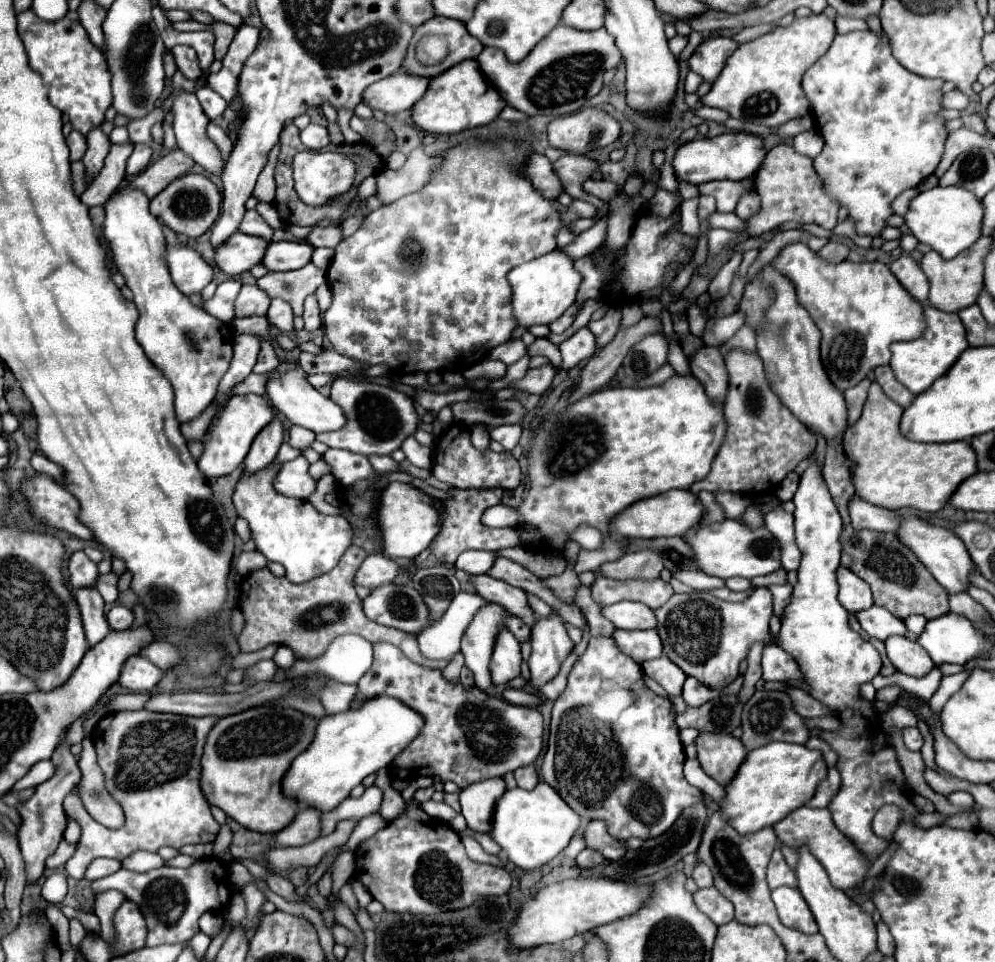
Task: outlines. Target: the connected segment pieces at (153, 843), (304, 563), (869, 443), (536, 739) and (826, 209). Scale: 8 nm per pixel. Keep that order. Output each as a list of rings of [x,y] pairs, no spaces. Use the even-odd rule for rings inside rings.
[[[138,710],[138,712],[114,712],[96,724],[96,728],[92,730],[92,742],[96,746],[98,766],[104,774],[106,790],[122,806],[126,822],[122,828],[110,830],[110,828],[98,824],[88,812],[74,812],[74,792],[70,792],[64,800],[64,810],[66,810],[68,818],[78,822],[82,836],[76,844],[74,856],[64,864],[64,870],[68,876],[84,878],[88,864],[100,856],[124,860],[136,850],[158,852],[162,846],[182,848],[186,844],[200,844],[200,842],[216,840],[220,824],[214,820],[210,806],[200,790],[200,758],[202,758],[206,736],[208,736],[210,728],[216,724],[216,720],[218,720],[216,716],[192,718],[192,716],[180,716],[180,714]]]
[[[270,464],[256,474],[242,476],[234,492],[234,506],[238,516],[250,524],[256,550],[264,554],[266,560],[282,564],[286,568],[286,578],[300,584],[326,574],[340,562],[352,544],[352,528],[348,530],[348,520],[344,516],[326,516],[320,514],[308,500],[278,494],[272,488],[278,468],[280,466]]]
[[[874,382],[858,422],[844,432],[844,450],[856,462],[854,484],[856,494],[876,506],[898,510],[916,508],[922,512],[942,510],[954,490],[966,478],[978,472],[976,454],[968,440],[946,444],[922,444],[908,440],[900,432],[900,418],[904,408],[892,402]]]
[[[380,642],[374,644],[374,662],[358,682],[358,700],[352,708],[382,694],[402,700],[426,720],[420,736],[390,766],[394,778],[440,776],[442,782],[452,780],[462,790],[472,782],[500,778],[520,766],[534,764],[542,750],[544,726],[538,708],[514,706],[478,688],[464,690],[460,684],[446,682],[440,670],[416,666],[396,646]]]
[[[778,144],[768,152],[762,168],[754,176],[754,192],[760,196],[758,214],[754,218],[746,218],[744,220],[746,228],[742,232],[738,232],[738,238],[734,242],[730,242],[728,246],[724,246],[718,254],[708,256],[706,262],[696,268],[698,274],[712,280],[714,274],[720,270],[720,266],[724,266],[730,260],[730,254],[736,248],[736,244],[740,244],[748,238],[756,238],[764,232],[770,232],[776,226],[780,226],[782,222],[794,220],[800,224],[818,224],[828,230],[832,230],[838,222],[840,206],[838,206],[838,202],[830,200],[830,194],[824,192],[824,182],[818,178],[816,170],[814,170],[814,160],[804,154],[798,154],[790,144]]]

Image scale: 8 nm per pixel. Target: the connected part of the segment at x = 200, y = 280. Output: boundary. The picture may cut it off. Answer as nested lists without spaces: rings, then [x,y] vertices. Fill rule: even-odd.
[[[166,242],[164,262],[172,276],[172,282],[186,296],[194,292],[202,292],[202,288],[210,284],[214,276],[212,264],[208,264],[202,258],[202,254],[198,254],[188,246],[172,246]]]

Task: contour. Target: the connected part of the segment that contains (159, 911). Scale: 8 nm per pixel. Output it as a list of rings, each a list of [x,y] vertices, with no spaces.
[[[200,860],[186,870],[164,866],[146,874],[138,874],[122,868],[112,876],[92,882],[94,894],[106,892],[106,890],[118,890],[128,900],[136,902],[148,926],[146,946],[162,946],[162,944],[186,942],[194,934],[198,934],[200,932],[198,918],[204,912],[222,910],[222,906],[230,898],[230,880],[228,880],[228,870],[224,870],[218,862]]]

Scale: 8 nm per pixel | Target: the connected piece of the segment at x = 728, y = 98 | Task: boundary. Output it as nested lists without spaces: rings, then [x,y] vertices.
[[[824,14],[798,18],[786,28],[776,28],[756,40],[740,44],[728,58],[724,70],[712,84],[710,92],[700,98],[702,106],[728,112],[740,122],[778,128],[780,124],[806,116],[810,102],[800,86],[804,72],[826,54],[836,36],[834,22]]]

